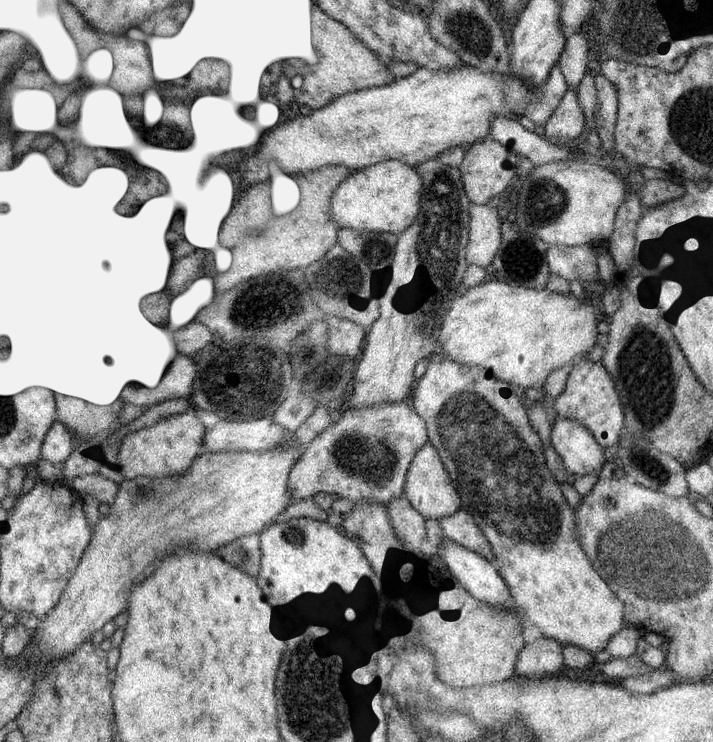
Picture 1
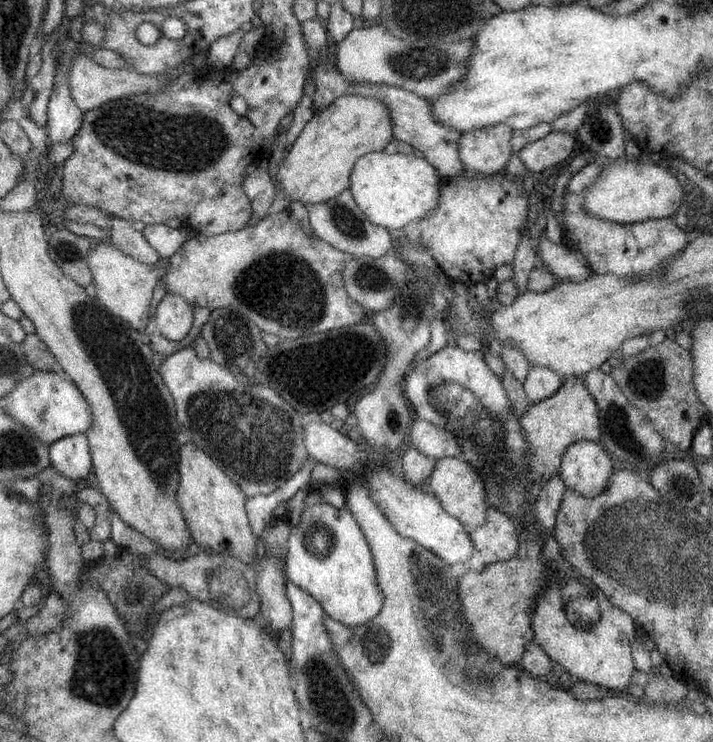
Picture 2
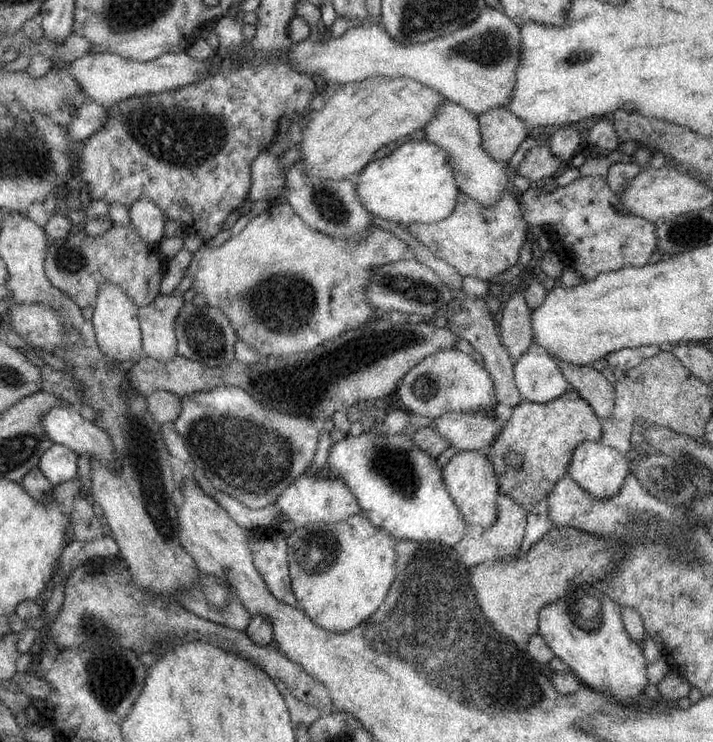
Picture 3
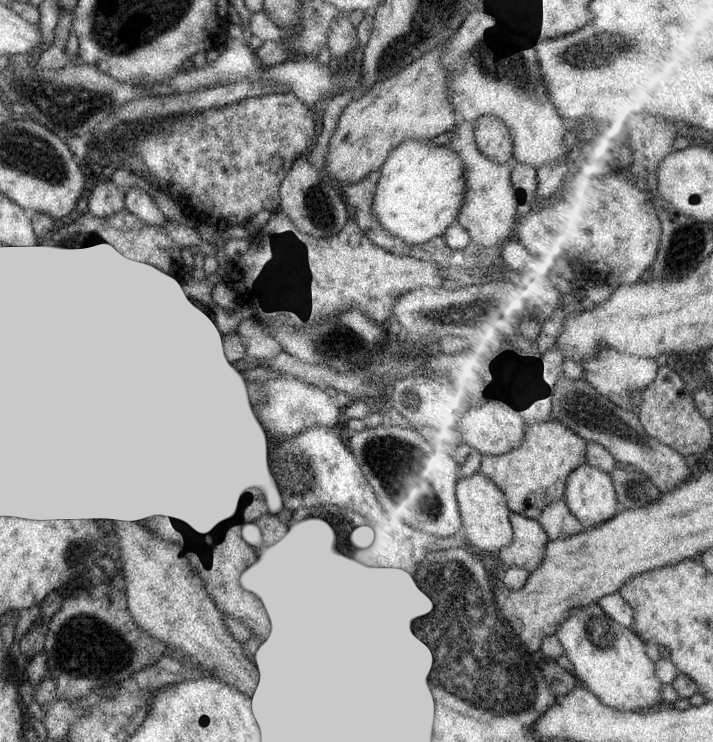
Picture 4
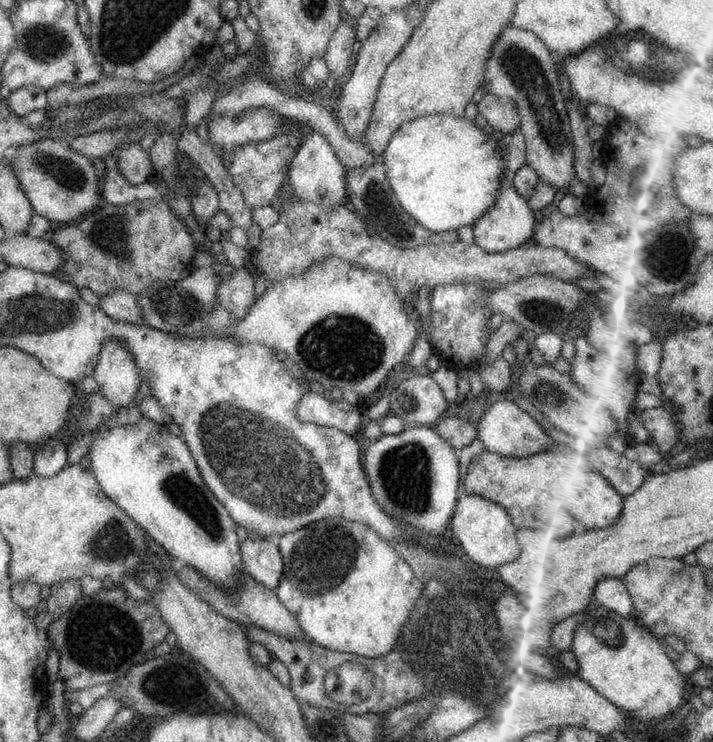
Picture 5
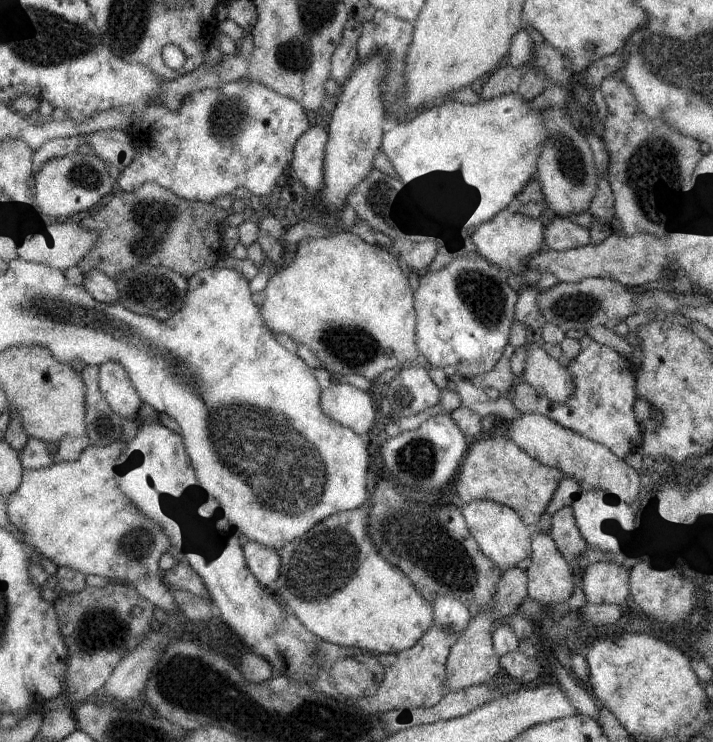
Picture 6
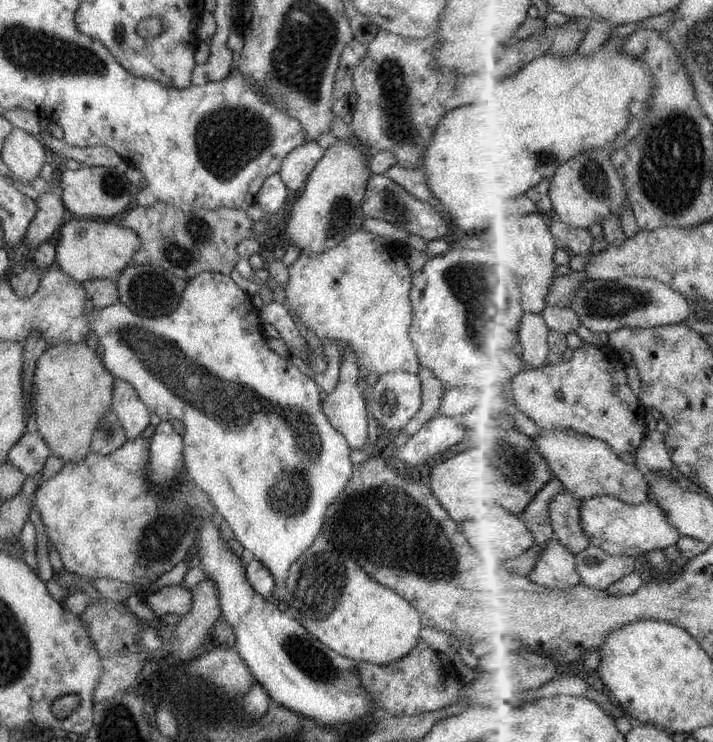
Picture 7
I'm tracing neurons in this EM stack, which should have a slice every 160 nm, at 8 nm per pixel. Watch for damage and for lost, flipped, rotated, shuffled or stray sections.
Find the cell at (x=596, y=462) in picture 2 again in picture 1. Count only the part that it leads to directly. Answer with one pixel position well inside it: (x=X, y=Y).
(x=581, y=455)

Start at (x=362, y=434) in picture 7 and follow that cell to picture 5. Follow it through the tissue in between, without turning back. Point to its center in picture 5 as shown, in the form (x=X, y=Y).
(x=336, y=414)

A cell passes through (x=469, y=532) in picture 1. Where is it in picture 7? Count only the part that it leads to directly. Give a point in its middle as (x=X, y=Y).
(x=555, y=572)

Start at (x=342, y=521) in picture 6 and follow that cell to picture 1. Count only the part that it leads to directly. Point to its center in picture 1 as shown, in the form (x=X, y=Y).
(x=309, y=572)

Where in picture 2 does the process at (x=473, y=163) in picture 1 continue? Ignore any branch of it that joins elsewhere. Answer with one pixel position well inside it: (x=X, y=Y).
(x=484, y=149)

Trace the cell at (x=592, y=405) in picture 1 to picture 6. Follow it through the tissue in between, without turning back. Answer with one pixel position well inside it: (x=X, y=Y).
(x=496, y=470)

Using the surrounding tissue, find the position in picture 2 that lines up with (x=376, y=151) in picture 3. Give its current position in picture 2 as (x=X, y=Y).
(x=371, y=156)

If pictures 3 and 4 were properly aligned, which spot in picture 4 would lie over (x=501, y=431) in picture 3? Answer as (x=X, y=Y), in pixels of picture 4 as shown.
(x=501, y=446)

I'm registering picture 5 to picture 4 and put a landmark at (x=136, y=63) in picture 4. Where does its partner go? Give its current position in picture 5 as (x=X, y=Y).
(x=141, y=68)

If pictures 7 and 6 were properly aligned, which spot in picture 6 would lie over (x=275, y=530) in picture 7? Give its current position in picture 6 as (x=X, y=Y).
(x=276, y=522)

